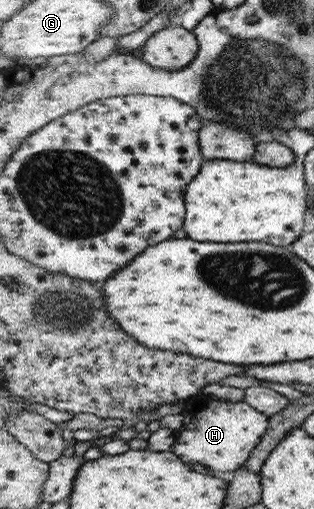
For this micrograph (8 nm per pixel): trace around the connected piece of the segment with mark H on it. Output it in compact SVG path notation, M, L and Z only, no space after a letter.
M208 395L195 410L185 410L184 424L177 431L175 452L185 462L203 462L217 472L233 472L252 456L268 430L269 418L243 399L222 401Z

